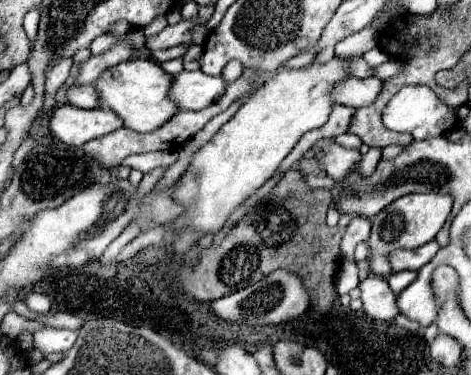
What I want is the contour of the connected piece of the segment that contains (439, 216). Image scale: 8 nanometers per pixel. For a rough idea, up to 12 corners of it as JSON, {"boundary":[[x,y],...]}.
{"boundary":[[410,193],[372,219],[372,273],[386,253],[418,249],[446,223],[452,197]]}

